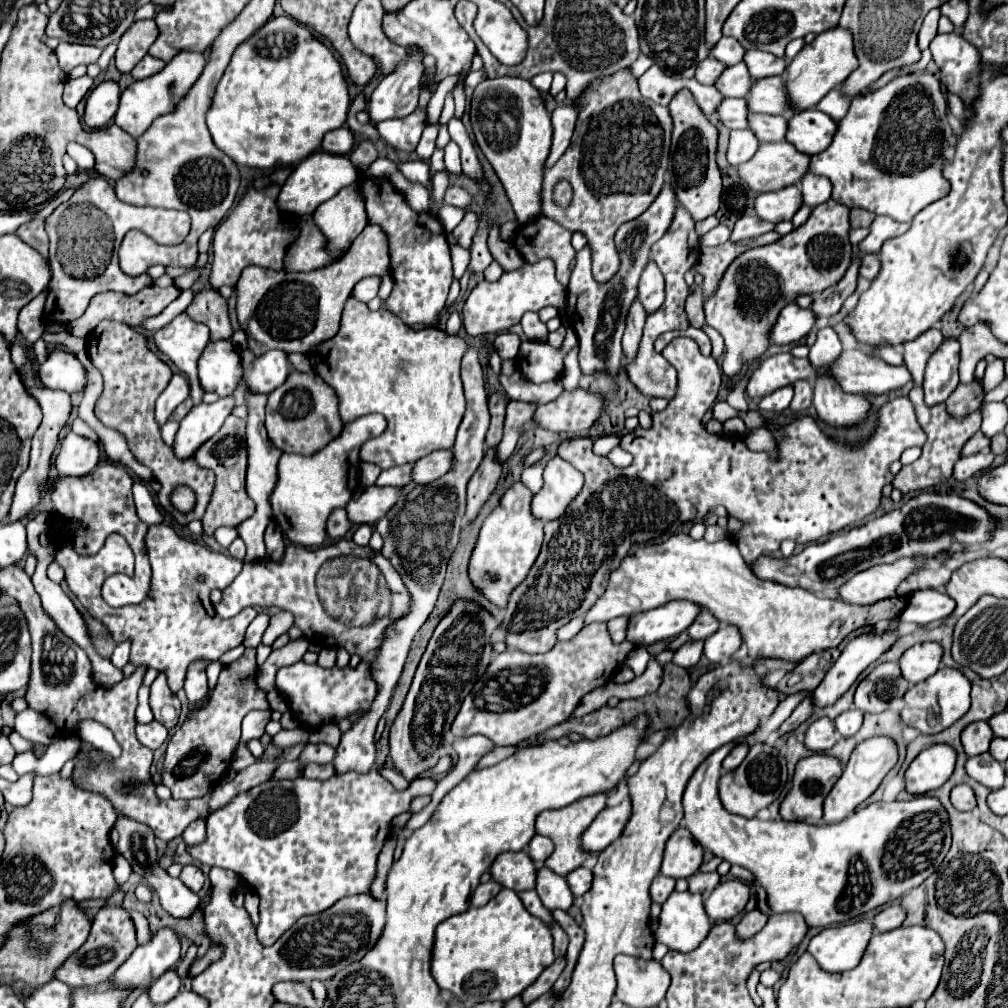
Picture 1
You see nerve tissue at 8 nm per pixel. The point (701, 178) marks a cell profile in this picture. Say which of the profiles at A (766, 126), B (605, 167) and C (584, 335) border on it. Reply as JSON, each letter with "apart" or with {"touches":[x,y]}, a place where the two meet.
{"A":"apart","B":{"touches":[670,138]},"C":{"touches":[675,193]}}

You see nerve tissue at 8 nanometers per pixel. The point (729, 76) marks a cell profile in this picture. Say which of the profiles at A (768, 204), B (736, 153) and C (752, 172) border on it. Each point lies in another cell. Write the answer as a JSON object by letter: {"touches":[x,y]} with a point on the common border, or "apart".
{"A":"apart","B":"apart","C":"apart"}

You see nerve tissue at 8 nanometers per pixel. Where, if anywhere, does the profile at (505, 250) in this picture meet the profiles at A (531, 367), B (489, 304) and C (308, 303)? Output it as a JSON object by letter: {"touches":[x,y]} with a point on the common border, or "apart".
{"A":"apart","B":{"touches":[514,269]},"C":"apart"}

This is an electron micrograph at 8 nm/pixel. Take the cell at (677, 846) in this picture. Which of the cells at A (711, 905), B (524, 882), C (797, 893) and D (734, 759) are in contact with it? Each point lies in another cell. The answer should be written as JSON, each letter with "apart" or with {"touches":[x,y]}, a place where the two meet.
{"A":"apart","B":"apart","C":{"touches":[694,837]},"D":"apart"}

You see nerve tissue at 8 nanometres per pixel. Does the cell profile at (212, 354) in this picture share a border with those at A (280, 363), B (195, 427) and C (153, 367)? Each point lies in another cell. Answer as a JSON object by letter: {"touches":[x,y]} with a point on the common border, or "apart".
{"A":{"touches":[243,368]},"B":{"touches":[227,395]},"C":"apart"}

